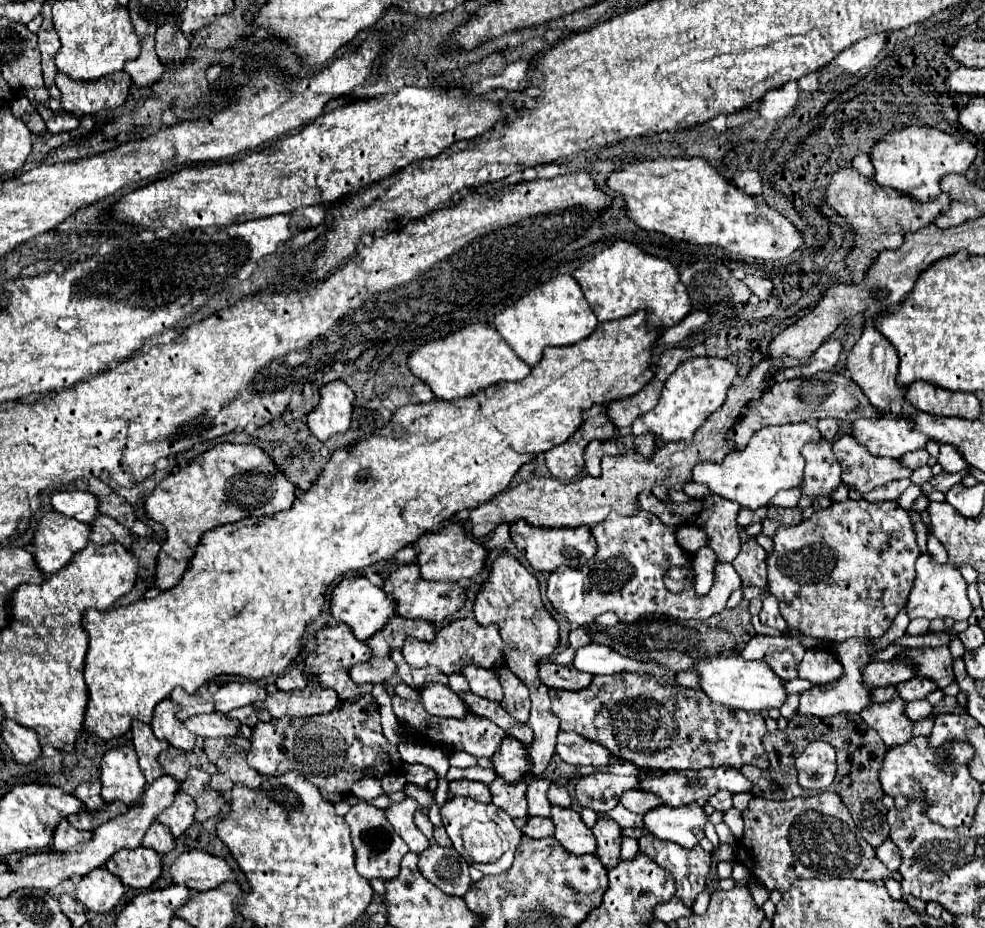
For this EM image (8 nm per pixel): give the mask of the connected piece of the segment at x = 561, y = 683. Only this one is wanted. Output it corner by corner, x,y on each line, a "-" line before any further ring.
540,662
538,664
538,678
548,688
580,690
582,686
588,686
588,682
592,680
592,674
580,674
578,670
572,670
572,666
558,666
552,662

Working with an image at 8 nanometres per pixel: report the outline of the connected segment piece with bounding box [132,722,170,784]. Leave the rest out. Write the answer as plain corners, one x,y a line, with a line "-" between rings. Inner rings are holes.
132,722
132,744
140,760
140,770
146,778
146,782
154,782
158,776
162,776
162,768
158,766
158,754
160,750
166,750
170,744
164,740
158,740
152,734
152,728
142,722

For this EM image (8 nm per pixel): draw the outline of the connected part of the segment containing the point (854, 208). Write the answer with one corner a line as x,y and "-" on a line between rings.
840,168
828,178
824,204
842,216
854,230
854,244
846,256
846,266
850,270
852,282
860,282
880,250
898,248
904,242
906,232
928,226
936,214
950,206
950,198
948,194
938,194
932,202
916,202
914,198
898,194
892,188
876,186
876,182
870,182
870,178
858,174
854,168

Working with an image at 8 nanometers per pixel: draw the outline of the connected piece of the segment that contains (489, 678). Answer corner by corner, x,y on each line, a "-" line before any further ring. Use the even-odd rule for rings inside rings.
464,666
460,674
468,680
468,686
474,694
492,702
500,702
500,698
504,696
500,682
496,682
496,674
492,674
492,670
484,670
482,666

